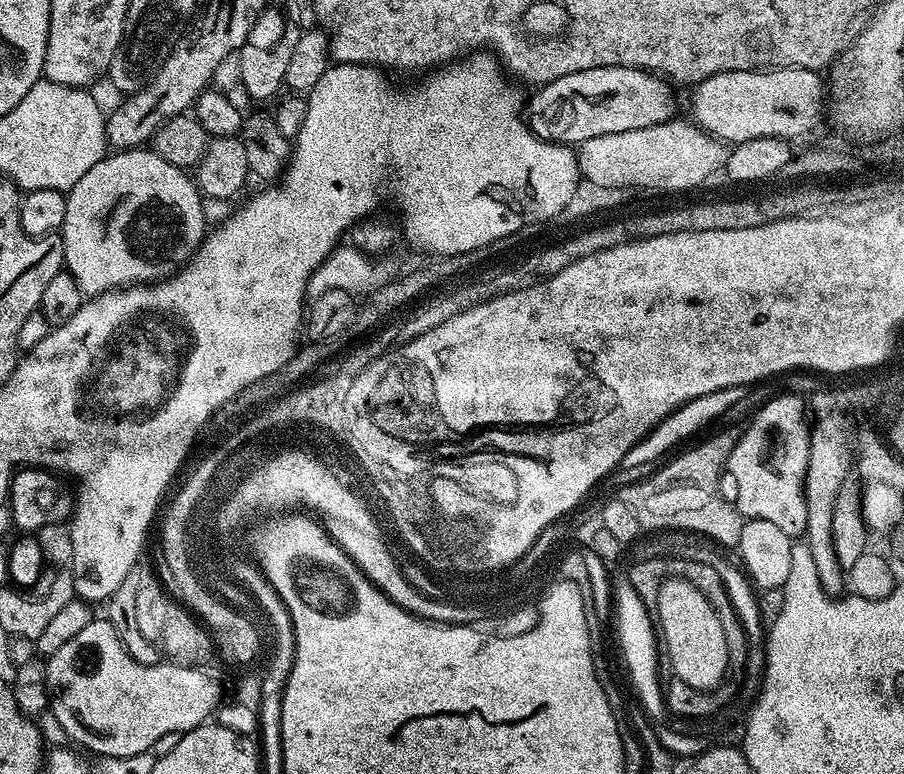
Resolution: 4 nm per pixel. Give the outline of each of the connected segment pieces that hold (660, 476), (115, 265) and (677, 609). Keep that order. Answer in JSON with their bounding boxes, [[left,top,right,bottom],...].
[[628,428,745,549],[59,147,206,297],[654,578,730,693]]

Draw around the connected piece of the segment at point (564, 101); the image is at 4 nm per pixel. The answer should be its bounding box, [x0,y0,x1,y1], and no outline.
[526,68,677,146]

